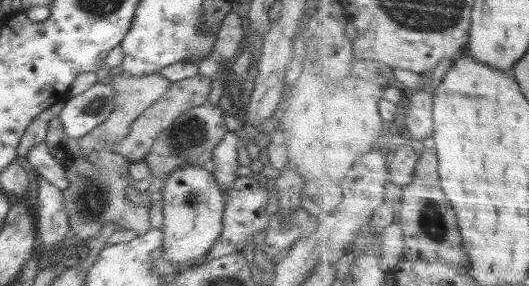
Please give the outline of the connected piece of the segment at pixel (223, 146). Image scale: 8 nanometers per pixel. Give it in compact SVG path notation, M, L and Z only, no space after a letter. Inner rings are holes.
M226 134L212 151L210 168L224 196L225 190L230 188L232 182L236 180L237 170L240 166L237 153L238 144L236 136Z

